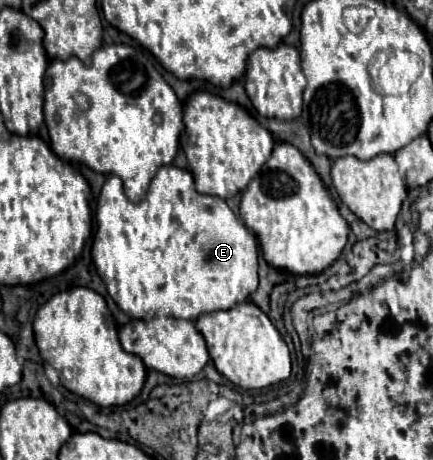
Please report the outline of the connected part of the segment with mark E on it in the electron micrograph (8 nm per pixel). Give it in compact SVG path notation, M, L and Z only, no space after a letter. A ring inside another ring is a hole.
M164 165L158 169L150 183L148 195L140 203L128 201L120 177L110 175L106 179L98 197L92 261L116 305L132 319L166 315L196 321L200 313L230 309L230 305L246 301L258 287L256 235L232 213L224 199L198 193L194 189L192 173L174 165Z

